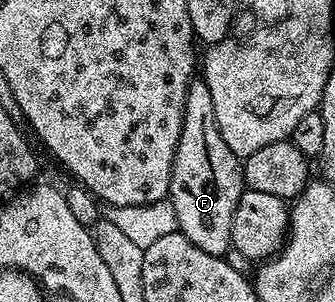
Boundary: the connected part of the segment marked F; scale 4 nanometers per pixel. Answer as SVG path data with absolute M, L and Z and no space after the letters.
M193 78L192 82L188 84L181 133L172 161L170 185L168 186L168 199L174 205L178 230L187 239L194 241L194 245L198 245L198 249L202 249L202 253L227 256L232 245L230 221L234 221L234 209L238 209L238 201L245 190L241 156L235 155L230 149L230 145L226 145L226 141L222 141L214 117L214 101L210 98L210 89L204 84L203 78Z

